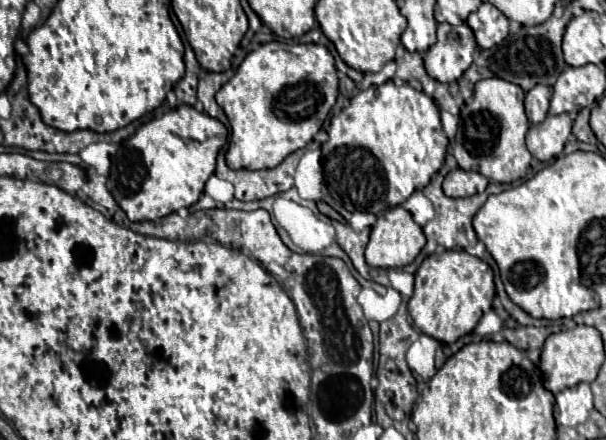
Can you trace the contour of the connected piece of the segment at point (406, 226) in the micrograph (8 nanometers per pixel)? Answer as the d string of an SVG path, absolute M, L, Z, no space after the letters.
M397 205L397 207L391 207L389 211L385 211L377 219L377 223L373 225L371 239L369 239L367 249L365 249L365 261L371 267L383 267L383 269L405 267L405 265L415 261L415 257L419 255L423 245L425 245L423 229L413 221L413 217L411 217L411 213L407 209Z

